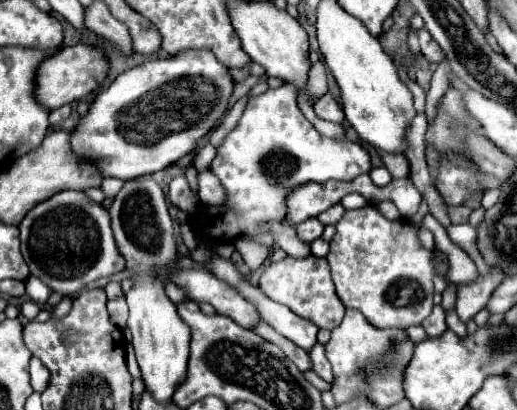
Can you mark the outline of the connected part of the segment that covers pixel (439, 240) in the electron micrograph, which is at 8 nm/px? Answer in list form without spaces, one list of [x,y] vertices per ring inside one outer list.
[[[426,213],[420,227],[432,231],[432,235],[436,239],[436,247],[442,249],[442,253],[448,259],[448,279],[454,285],[468,285],[468,283],[478,279],[478,269],[476,269],[474,261],[458,245],[454,245],[448,239],[446,229],[440,225],[438,219],[434,219],[430,213]]]

